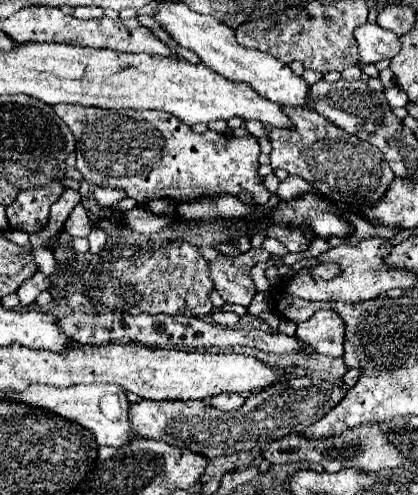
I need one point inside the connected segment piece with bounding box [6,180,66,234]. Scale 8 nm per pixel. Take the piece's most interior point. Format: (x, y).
(29, 213)

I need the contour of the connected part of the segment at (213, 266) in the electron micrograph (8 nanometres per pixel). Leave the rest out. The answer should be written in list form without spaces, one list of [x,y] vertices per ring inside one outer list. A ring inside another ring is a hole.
[[[252,248],[250,252],[238,256],[220,254],[218,260],[210,262],[210,280],[224,302],[242,304],[248,308],[254,294],[258,292],[250,278],[250,270],[258,262],[266,260],[270,260],[270,254],[264,248]]]

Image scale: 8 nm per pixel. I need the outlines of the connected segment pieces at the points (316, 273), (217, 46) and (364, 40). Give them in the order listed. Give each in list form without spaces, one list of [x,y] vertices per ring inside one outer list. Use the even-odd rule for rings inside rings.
[[[330,262],[330,264],[320,264],[316,268],[312,268],[312,276],[314,280],[330,280],[330,278],[336,278],[336,274],[340,274],[340,266]]]
[[[166,2],[154,18],[158,18],[162,22],[162,28],[180,46],[194,50],[208,68],[216,70],[224,78],[234,80],[234,82],[246,82],[260,96],[264,96],[276,104],[310,108],[310,86],[306,84],[306,80],[302,76],[296,76],[284,62],[276,60],[272,54],[240,46],[236,42],[234,28],[226,26],[222,20],[216,20],[214,16],[204,16],[204,14],[192,12],[190,8],[186,8],[186,4],[180,4],[180,2]]]
[[[366,22],[354,32],[358,50],[360,50],[360,60],[366,64],[376,64],[378,60],[384,58],[394,58],[400,52],[400,40],[396,34],[388,32],[386,28],[380,28],[378,24]]]

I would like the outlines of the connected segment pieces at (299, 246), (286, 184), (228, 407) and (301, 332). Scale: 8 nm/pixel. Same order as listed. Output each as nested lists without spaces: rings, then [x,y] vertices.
[[[266,228],[264,234],[268,238],[278,238],[294,254],[306,252],[310,246],[310,242],[302,236],[302,232],[298,228]]]
[[[288,176],[288,178],[286,178],[284,182],[280,182],[280,186],[278,186],[278,198],[280,198],[282,202],[294,200],[294,198],[304,196],[304,194],[308,194],[308,192],[316,194],[316,190],[314,190],[304,178],[300,178],[300,176]]]
[[[218,394],[218,396],[212,396],[210,398],[210,404],[218,410],[224,410],[224,412],[232,412],[236,408],[240,408],[244,404],[244,396],[240,394]]]
[[[318,310],[312,318],[300,322],[296,336],[318,354],[332,358],[344,354],[344,322],[332,310]]]

